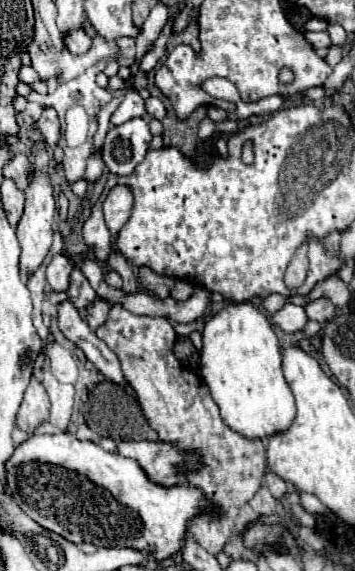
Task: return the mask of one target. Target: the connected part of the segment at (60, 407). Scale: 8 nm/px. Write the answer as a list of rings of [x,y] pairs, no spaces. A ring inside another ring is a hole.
[[[46,363],[44,367],[44,387],[48,391],[48,397],[52,401],[52,411],[50,411],[50,423],[60,427],[62,431],[68,429],[70,423],[70,415],[72,415],[72,405],[74,405],[74,387],[64,387],[62,383],[58,383],[52,373],[50,373],[50,365]]]

